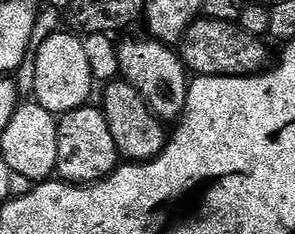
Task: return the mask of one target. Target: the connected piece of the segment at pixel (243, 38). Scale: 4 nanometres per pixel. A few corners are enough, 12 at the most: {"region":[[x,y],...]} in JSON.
{"region":[[193,21],[178,43],[189,74],[243,77],[269,64],[235,21]]}

